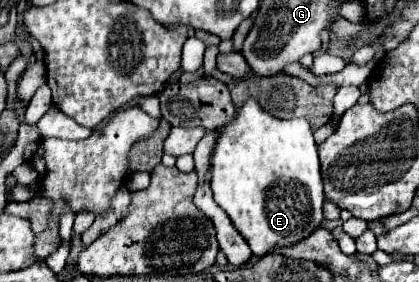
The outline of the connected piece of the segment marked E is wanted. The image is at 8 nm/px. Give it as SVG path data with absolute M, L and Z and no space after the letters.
M249 96L243 106L239 106L235 110L235 116L231 118L231 122L227 122L225 126L221 126L217 130L217 140L215 140L215 148L213 148L213 154L211 154L211 190L213 190L213 198L215 202L227 212L227 216L231 218L233 226L241 232L241 236L247 240L251 252L255 256L263 256L267 254L267 250L271 250L273 246L283 246L283 244L293 244L293 242L299 242L303 236L309 236L323 220L323 182L321 182L321 168L319 168L319 156L317 156L317 144L313 140L313 130L309 126L309 122L305 118L289 118L289 120L283 120L283 118L275 118L273 114L269 114L267 110L263 110L259 106L259 102Z

